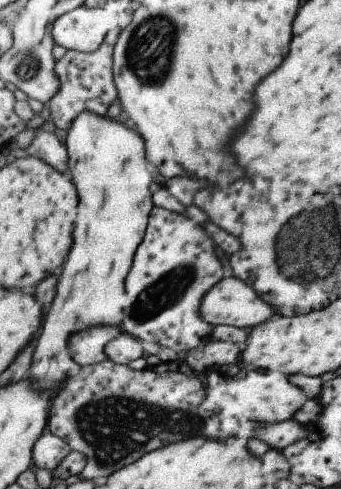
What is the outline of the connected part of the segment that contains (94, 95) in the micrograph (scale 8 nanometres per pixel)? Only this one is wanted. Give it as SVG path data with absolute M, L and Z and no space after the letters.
M106 43L102 45L95 53L81 53L75 50L68 50L60 59L55 61L55 77L59 82L59 90L50 99L51 125L63 130L70 129L73 120L85 110L92 111L100 116L106 116L114 101L118 98L117 88L113 79L112 67L112 45Z

